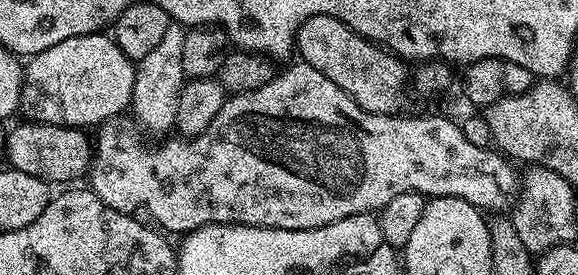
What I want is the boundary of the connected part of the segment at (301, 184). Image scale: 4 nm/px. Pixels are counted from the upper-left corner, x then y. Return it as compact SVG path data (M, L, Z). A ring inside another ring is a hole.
M306 63L298 64L289 66L284 73L283 70L276 72L273 80L265 83L265 87L257 87L248 93L234 94L230 99L224 101L221 111L215 116L213 123L209 123L209 127L205 127L205 131L201 135L190 139L174 139L175 141L167 141L164 145L155 145L152 149L143 149L143 141L139 138L141 136L140 130L130 120L128 120L129 122L123 121L127 119L104 121L102 125L98 126L96 133L99 134L94 134L93 137L93 156L89 170L91 192L95 193L97 199L101 199L101 203L105 203L113 211L135 215L140 212L138 209L144 205L148 215L152 217L150 220L160 230L166 231L168 234L179 233L178 235L189 234L195 229L200 229L203 225L252 225L262 229L321 228L334 221L345 219L349 215L374 214L376 211L383 210L393 199L397 199L397 195L405 195L406 193L422 193L427 199L432 197L465 199L480 211L488 211L487 209L503 211L516 200L521 178L518 172L515 174L514 167L516 168L516 166L494 148L473 147L473 143L469 143L469 139L465 139L462 124L455 122L454 125L447 117L399 117L400 115L390 113L370 113L360 107L352 97L345 95L345 91L341 91L341 87L337 87L337 83L333 83L333 79L325 79L325 75L321 75L321 71L317 71L317 67Z

